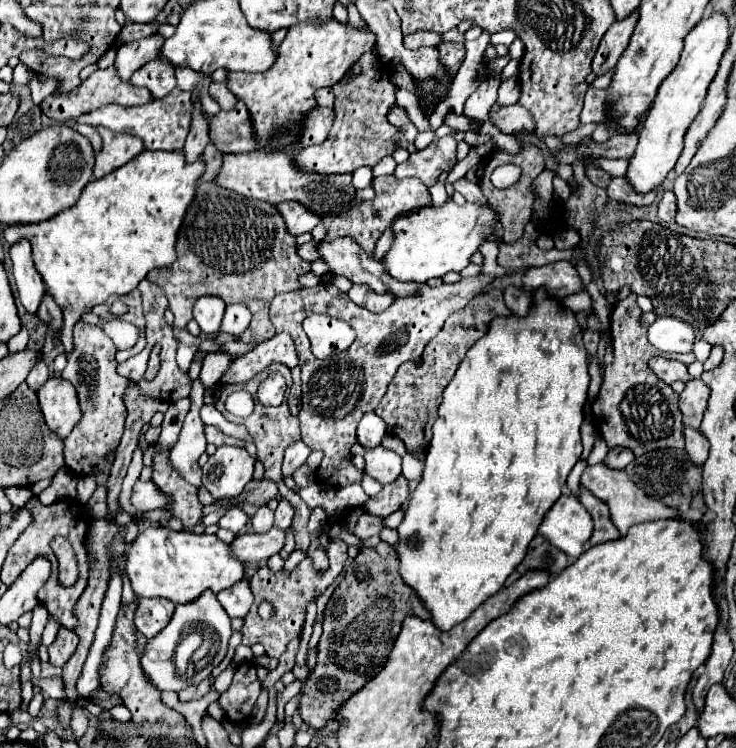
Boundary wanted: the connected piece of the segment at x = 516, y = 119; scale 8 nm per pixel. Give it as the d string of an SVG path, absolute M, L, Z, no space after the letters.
M495 103L489 111L489 119L503 133L521 133L521 131L533 133L533 129L535 129L531 113L527 109L523 109L521 105L501 107L501 105Z

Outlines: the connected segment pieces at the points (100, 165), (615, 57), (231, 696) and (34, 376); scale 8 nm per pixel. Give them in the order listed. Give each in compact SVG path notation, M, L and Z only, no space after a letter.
M98 126L97 131L103 141L103 151L95 157L95 179L101 179L127 161L131 161L135 155L143 151L143 141L139 137L131 137L125 133L111 133L109 129Z
M639 9L631 17L625 17L623 21L615 21L607 29L591 63L593 73L603 75L619 61L619 57L623 55L623 49L627 47L627 41L631 39L631 33L635 31L635 21L639 21Z
M241 663L235 671L231 687L219 697L219 705L225 711L227 719L237 725L249 723L259 691L261 691L261 681L257 679L255 667L251 663Z
M39 361L37 365L33 369L31 369L31 373L27 375L27 385L31 387L31 389L41 389L43 385L45 385L45 381L49 379L50 374L47 365L44 361Z

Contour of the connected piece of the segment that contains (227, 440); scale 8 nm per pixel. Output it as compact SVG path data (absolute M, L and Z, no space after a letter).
M207 425L207 427L205 427L205 437L207 437L207 441L209 441L209 443L215 443L217 447L221 447L221 445L239 445L239 447L243 447L243 443L241 443L241 441L237 441L237 439L233 439L233 437L223 435L217 427L211 427L211 425Z

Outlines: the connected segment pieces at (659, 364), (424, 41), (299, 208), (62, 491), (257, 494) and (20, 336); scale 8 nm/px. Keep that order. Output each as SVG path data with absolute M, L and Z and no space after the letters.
M653 357L649 361L651 369L655 371L655 375L659 379L663 379L665 383L673 383L673 381L691 381L693 377L689 375L687 371L687 365L685 363L679 363L679 361L673 361L673 359L667 359L667 357Z
M417 31L417 33L405 37L405 45L407 45L407 49L437 47L439 41L443 41L443 37L441 37L441 35L435 35L435 33L429 33L429 31Z
M289 201L289 203L279 203L277 205L279 215L283 217L287 231L291 235L301 235L301 233L311 233L313 227L319 223L319 217L311 211L307 211L301 203Z
M67 467L59 469L59 473L53 479L53 483L43 490L37 498L43 505L50 505L60 499L75 499L75 495L77 495L77 481L79 481L79 477L69 473Z
M251 481L249 489L245 491L245 513L251 517L259 507L267 505L271 499L277 497L277 487L271 481Z
M21 327L21 331L9 339L9 353L15 353L15 351L23 351L27 347L27 339L29 339L29 333L25 327Z

